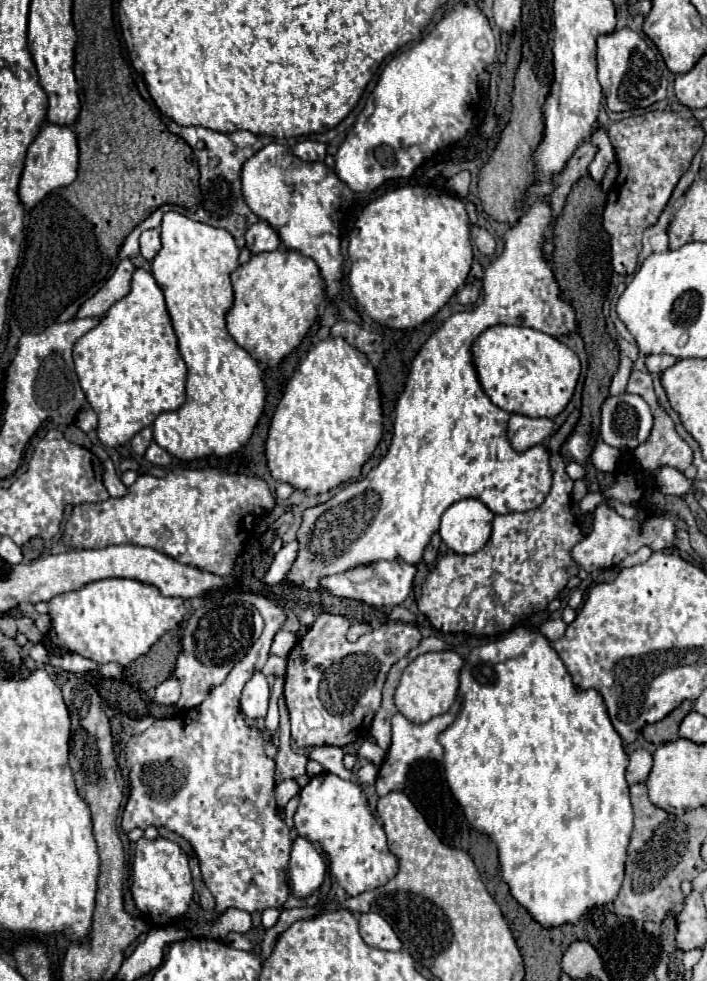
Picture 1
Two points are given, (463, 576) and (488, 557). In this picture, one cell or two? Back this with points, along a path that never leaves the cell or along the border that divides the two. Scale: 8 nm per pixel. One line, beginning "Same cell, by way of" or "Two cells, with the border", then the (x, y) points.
Same cell, by way of (470, 560)

